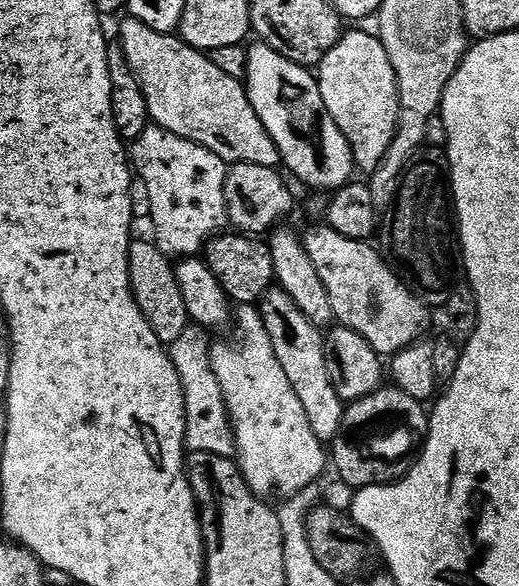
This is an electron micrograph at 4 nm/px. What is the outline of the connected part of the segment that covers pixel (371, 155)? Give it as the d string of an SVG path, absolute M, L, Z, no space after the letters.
M344 32L337 45L319 63L316 79L326 111L350 143L356 170L370 175L388 152L399 123L396 74L383 43L372 32Z

